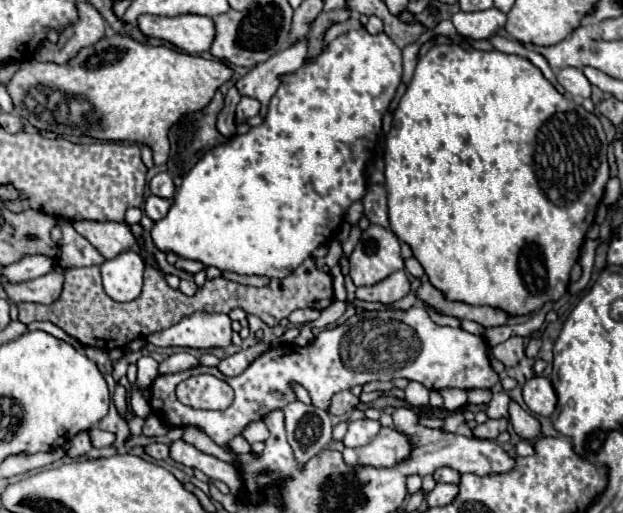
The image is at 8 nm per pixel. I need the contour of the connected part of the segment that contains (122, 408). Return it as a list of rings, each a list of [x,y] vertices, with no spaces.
[[[116,384],[116,390],[114,390],[114,404],[118,408],[118,412],[126,418],[132,418],[132,414],[126,412],[126,388],[122,384]]]

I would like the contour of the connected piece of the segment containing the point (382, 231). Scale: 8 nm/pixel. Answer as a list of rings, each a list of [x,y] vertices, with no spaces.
[[[370,226],[350,254],[350,278],[356,286],[374,286],[396,270],[404,268],[400,240],[382,226]]]

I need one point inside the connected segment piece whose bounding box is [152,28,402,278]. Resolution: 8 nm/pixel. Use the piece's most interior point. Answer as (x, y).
(261, 203)

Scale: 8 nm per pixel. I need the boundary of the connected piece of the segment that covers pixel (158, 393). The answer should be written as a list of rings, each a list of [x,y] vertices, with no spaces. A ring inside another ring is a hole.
[[[416,304],[410,310],[380,310],[380,312],[358,312],[336,328],[322,330],[312,344],[294,346],[282,344],[266,350],[256,358],[240,376],[228,378],[220,374],[218,368],[196,366],[186,372],[158,376],[150,386],[152,412],[168,426],[200,426],[218,446],[230,442],[234,436],[254,422],[262,420],[268,412],[284,408],[288,402],[294,402],[296,396],[290,388],[290,382],[302,384],[312,398],[316,408],[328,410],[330,400],[336,392],[350,390],[352,386],[372,380],[390,382],[394,378],[406,378],[422,382],[430,390],[442,388],[492,388],[498,382],[498,374],[492,370],[488,360],[488,344],[484,336],[470,334],[462,328],[438,326],[430,320],[428,312]],[[196,374],[214,374],[220,380],[226,380],[234,390],[234,402],[222,412],[204,412],[184,406],[176,398],[176,386]]]

